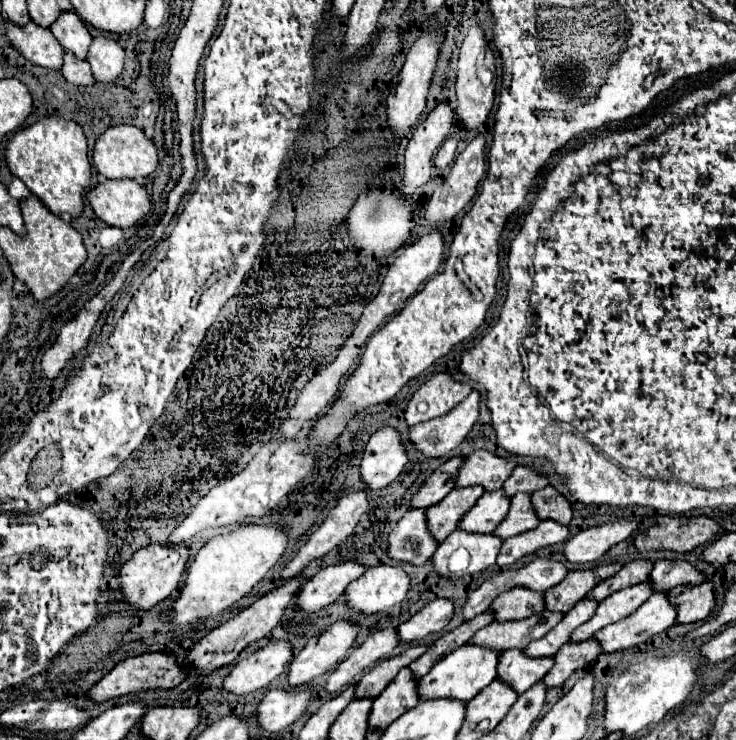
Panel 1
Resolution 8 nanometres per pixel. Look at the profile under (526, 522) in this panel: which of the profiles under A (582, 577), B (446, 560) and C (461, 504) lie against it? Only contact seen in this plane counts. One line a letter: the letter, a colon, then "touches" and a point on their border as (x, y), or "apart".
A: apart
B: touches (498, 536)
C: apart

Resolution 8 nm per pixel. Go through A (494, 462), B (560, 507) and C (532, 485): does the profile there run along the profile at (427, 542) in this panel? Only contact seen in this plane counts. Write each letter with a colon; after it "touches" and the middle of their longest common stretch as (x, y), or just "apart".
A: apart
B: apart
C: apart

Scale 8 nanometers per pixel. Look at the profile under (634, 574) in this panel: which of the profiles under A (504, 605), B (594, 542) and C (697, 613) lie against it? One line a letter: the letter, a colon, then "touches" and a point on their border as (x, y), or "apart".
A: apart
B: apart
C: apart

